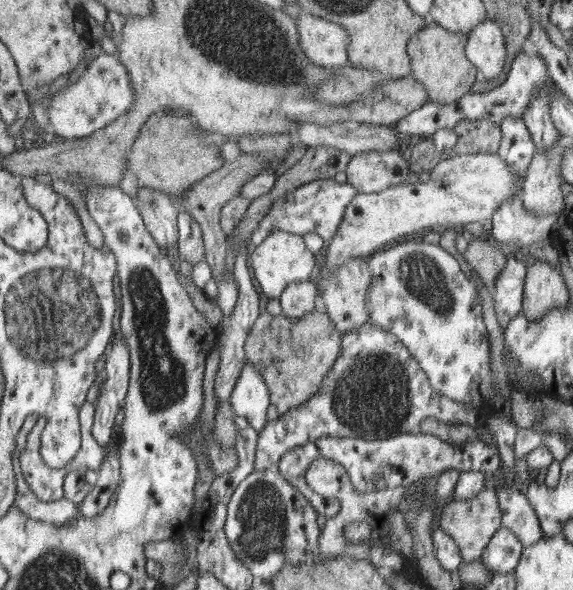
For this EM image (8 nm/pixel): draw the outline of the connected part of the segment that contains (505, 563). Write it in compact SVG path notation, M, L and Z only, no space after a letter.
M499 528L483 551L483 564L492 572L515 571L523 549L514 532Z

